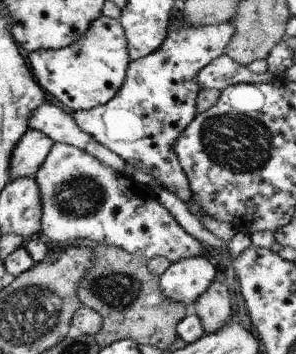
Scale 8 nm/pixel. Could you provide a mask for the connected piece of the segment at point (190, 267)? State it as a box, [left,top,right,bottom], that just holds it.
[160,255,216,310]

